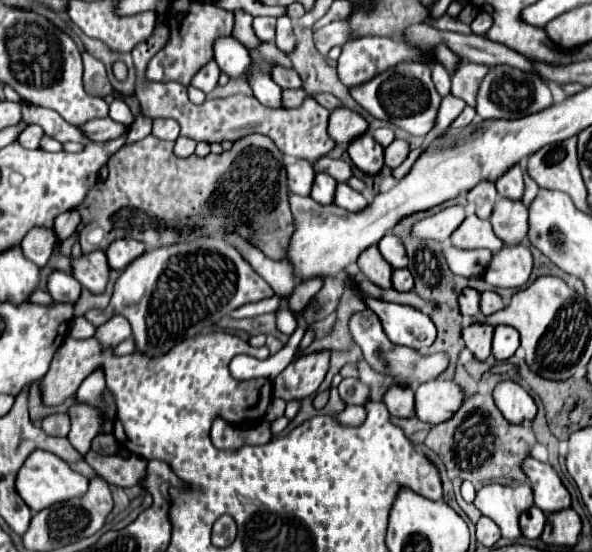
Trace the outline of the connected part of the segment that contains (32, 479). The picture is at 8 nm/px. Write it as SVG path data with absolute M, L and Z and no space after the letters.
M34 449L28 459L24 461L24 465L20 467L18 471L18 477L16 477L16 489L20 493L20 497L26 501L26 505L38 513L40 509L46 509L54 503L62 503L66 499L74 499L74 497L80 497L88 491L88 479L74 471L64 459L60 459L58 455L50 453L50 451L44 451L44 449Z

